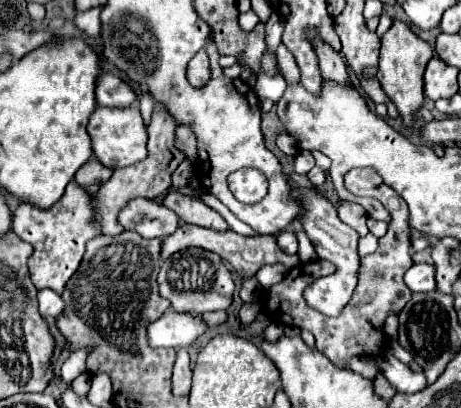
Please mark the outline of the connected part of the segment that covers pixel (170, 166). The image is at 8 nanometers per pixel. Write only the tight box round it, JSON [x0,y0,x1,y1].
[92,104,184,236]

